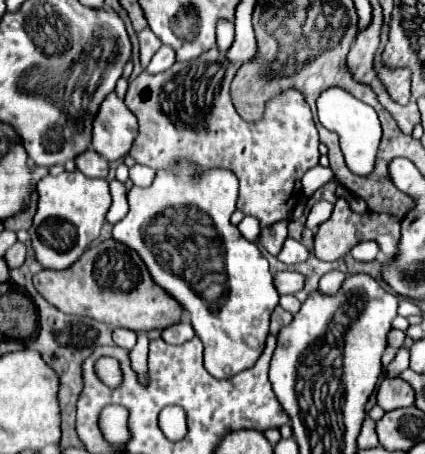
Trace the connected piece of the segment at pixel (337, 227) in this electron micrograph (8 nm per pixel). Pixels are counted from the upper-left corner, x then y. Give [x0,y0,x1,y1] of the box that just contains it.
[314,201,401,261]

